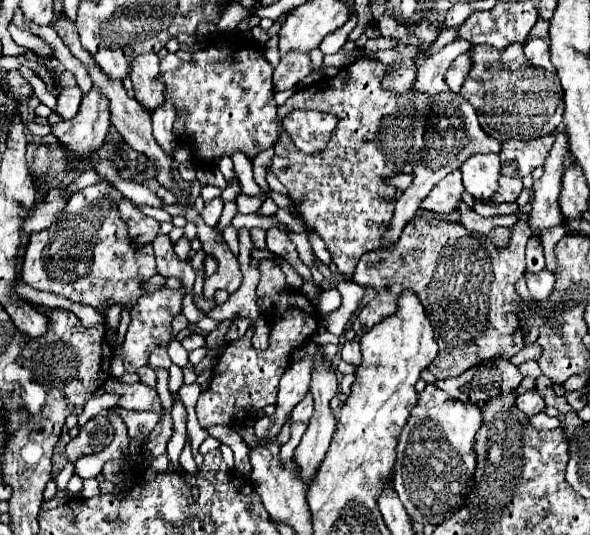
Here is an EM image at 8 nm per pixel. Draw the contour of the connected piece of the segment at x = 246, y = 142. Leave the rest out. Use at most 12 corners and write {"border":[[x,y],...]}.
{"border":[[220,36],[160,78],[200,164],[288,132],[322,152],[336,118],[276,114],[262,46]]}

